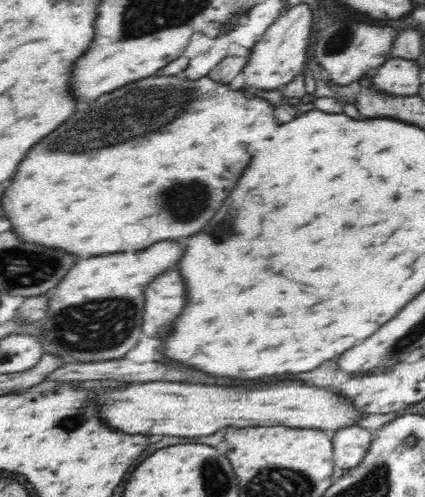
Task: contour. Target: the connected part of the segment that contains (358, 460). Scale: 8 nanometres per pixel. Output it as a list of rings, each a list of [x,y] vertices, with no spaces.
[[[358,425],[332,435],[335,465],[345,472],[350,472],[363,463],[375,437],[372,431]]]

